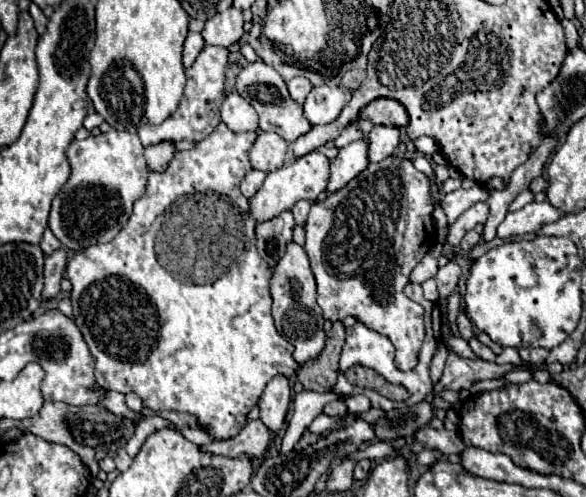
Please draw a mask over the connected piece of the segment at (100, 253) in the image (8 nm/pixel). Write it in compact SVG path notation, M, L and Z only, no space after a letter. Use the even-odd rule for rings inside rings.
M219 123L209 137L199 141L189 151L177 151L175 157L169 161L165 171L149 169L149 183L145 195L135 201L133 213L127 225L115 235L113 241L105 245L91 245L83 251L77 251L75 257L67 263L67 277L73 283L71 301L73 301L73 319L77 327L83 331L83 337L95 357L95 379L103 389L113 389L119 393L137 393L143 399L143 405L159 411L187 411L197 415L197 419L209 425L209 433L217 439L235 437L245 423L247 413L251 407L257 405L259 395L269 379L275 375L295 375L299 363L295 363L291 351L291 343L287 343L275 329L271 317L271 295L269 295L269 281L273 275L273 267L263 261L255 247L255 219L249 213L249 201L239 191L239 183L243 177L253 169L249 163L249 151L255 143L255 133L235 133L225 123Z

